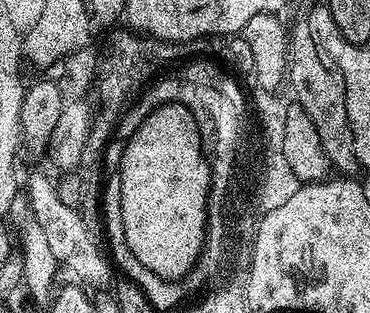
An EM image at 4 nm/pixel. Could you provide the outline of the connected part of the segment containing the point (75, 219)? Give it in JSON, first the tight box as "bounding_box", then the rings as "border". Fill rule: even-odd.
{"bounding_box":[25,169,114,291],"border":[[[33,169],[27,177],[25,194],[57,263],[62,268],[67,267],[76,276],[74,278],[86,288],[101,289],[97,291],[108,290],[105,288],[110,285],[113,279],[114,268],[106,254],[103,251],[103,254],[101,253],[96,243],[96,236],[87,230],[87,225],[83,222],[80,210],[69,207],[59,199],[56,182],[52,181],[45,172]]]}

